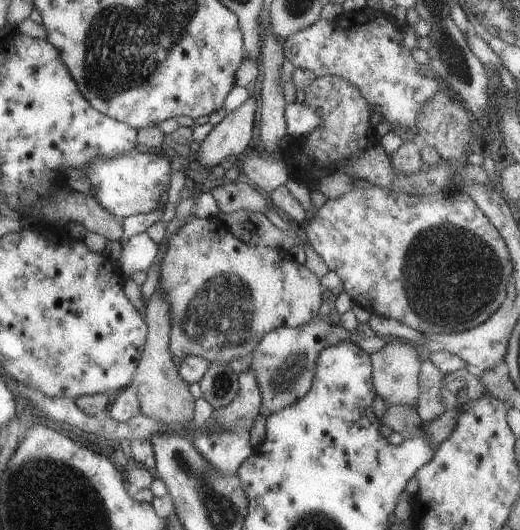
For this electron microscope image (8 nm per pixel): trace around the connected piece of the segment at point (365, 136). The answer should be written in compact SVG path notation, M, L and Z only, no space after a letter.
M326 75L316 77L303 91L304 104L320 115L319 125L315 126L300 141L292 138L288 148L281 150L283 160L289 169L288 175L308 185L314 190L314 180L325 173L339 171L339 165L349 157L365 154L367 147L379 142L372 128L370 117L373 109L363 94L351 82L342 77Z

